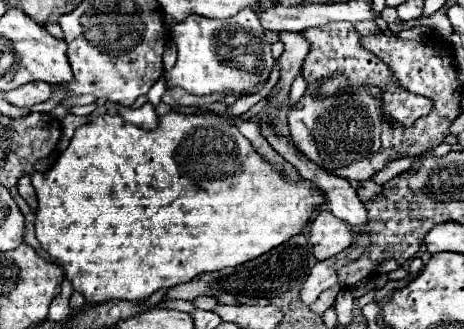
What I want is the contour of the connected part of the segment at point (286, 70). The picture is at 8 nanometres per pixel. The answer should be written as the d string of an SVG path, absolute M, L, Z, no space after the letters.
M280 32L278 36L284 42L284 54L278 60L278 66L282 68L282 76L278 82L280 90L274 92L274 96L270 96L270 102L274 104L282 104L286 100L290 92L290 84L300 72L306 54L310 52L310 42L302 36L302 32Z

